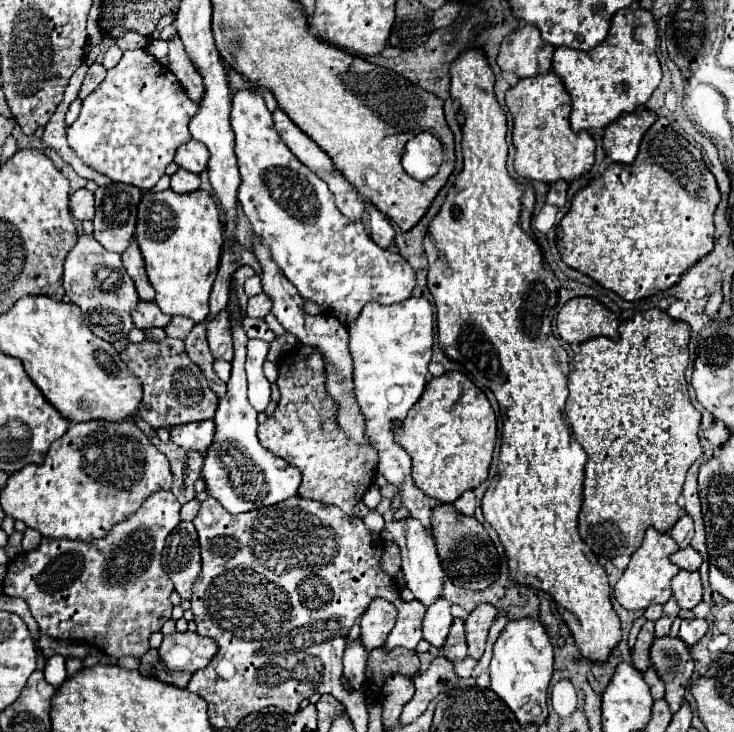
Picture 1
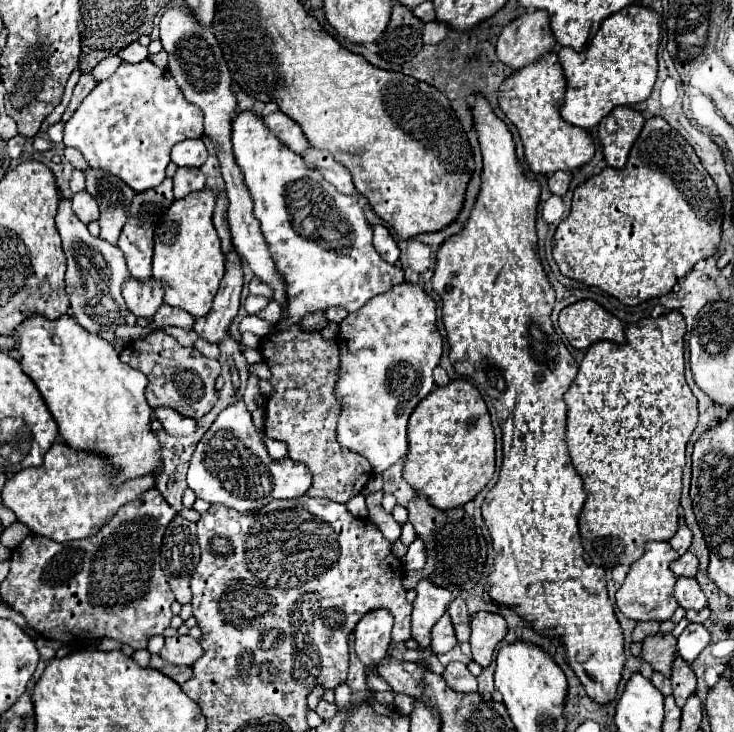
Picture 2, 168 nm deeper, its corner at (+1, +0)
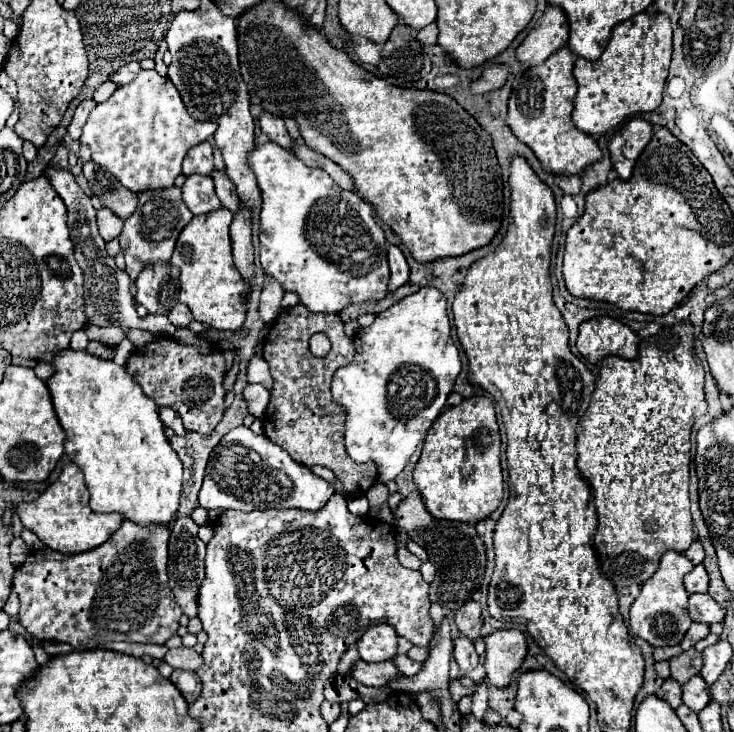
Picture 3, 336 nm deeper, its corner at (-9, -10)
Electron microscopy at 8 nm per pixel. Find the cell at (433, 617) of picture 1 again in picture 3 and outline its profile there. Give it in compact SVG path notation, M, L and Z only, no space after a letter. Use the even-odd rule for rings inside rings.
M459 638L457 644L455 644L455 660L459 664L461 670L465 672L471 672L473 668L477 668L479 664L479 656L475 652L475 646L469 638Z

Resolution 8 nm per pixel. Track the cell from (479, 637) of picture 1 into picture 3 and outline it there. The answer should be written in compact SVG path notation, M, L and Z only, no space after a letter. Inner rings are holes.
M517 628L495 630L487 638L483 638L483 642L487 646L487 682L499 688L507 688L511 684L513 672L519 670L527 656L525 634Z

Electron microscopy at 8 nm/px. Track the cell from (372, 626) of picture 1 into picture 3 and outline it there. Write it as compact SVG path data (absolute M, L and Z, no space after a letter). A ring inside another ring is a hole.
M375 624L359 638L357 650L365 662L391 660L397 652L397 632L389 624Z

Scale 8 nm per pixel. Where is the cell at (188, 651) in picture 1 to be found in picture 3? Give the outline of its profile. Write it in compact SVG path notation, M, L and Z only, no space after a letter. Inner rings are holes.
M179 646L179 648L171 648L165 658L163 658L167 664L171 664L173 668L179 668L179 670L189 670L189 672L195 672L203 666L203 658L201 654L197 654L193 648L185 648L185 646Z

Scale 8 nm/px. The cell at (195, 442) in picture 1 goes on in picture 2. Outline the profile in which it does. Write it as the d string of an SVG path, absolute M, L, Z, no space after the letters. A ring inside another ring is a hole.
M157 408L155 416L161 420L165 432L171 434L171 436L189 436L197 430L195 420L185 418L185 416L181 416L179 412L175 412L171 408Z

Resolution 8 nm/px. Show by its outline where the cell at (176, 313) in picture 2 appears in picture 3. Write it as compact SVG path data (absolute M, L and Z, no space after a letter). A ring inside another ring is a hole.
M175 304L175 308L171 308L171 312L167 316L173 322L173 326L187 326L193 320L187 304Z

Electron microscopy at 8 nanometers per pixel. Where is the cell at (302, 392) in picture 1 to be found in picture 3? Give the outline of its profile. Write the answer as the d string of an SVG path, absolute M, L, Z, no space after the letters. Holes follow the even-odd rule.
M303 304L281 310L271 322L261 356L269 364L273 376L271 400L263 416L265 436L287 450L291 458L305 466L325 466L343 484L347 496L365 494L377 482L375 464L359 464L343 450L345 408L339 408L331 396L331 378L337 368L349 364L355 356L353 340L345 334L339 314L307 312ZM315 332L325 332L331 340L327 356L317 358L309 350L309 338Z

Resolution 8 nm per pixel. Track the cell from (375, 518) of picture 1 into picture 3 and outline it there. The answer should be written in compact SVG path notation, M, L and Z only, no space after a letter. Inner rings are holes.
M361 494L361 496L349 498L347 508L349 508L349 512L355 514L355 516L367 516L367 512L369 512L369 502L367 502L367 498Z

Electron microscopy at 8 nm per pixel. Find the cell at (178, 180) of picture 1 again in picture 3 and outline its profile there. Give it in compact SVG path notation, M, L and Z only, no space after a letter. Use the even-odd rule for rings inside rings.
M189 176L183 184L183 200L195 216L221 208L211 176Z

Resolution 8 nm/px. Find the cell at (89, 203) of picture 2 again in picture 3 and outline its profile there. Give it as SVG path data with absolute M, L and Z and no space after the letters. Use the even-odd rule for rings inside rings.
M103 208L97 212L97 226L99 226L99 234L103 240L113 240L121 234L123 230L123 222L109 210L109 208Z

